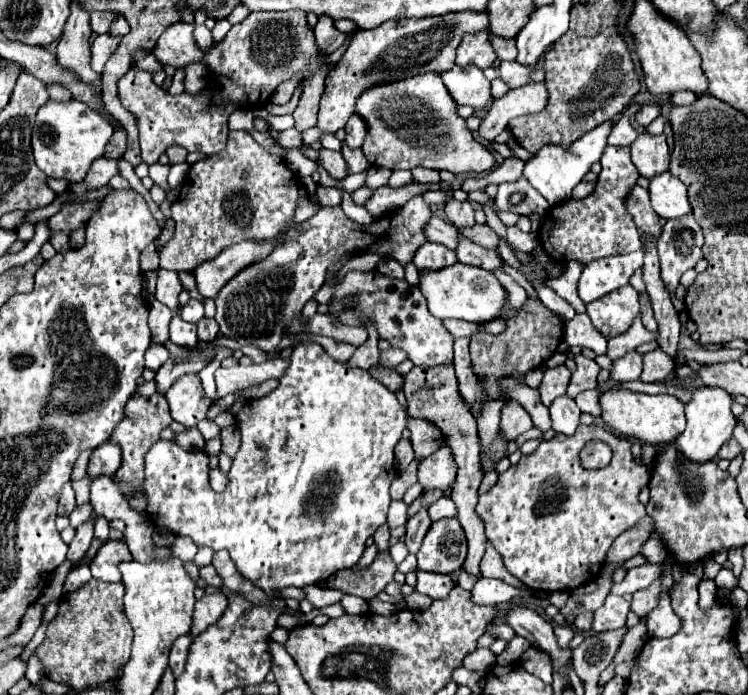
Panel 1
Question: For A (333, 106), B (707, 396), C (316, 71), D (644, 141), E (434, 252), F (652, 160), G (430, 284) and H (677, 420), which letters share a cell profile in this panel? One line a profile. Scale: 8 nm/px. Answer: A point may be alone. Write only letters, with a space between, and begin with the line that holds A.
A
B
C
D F
E
G
H

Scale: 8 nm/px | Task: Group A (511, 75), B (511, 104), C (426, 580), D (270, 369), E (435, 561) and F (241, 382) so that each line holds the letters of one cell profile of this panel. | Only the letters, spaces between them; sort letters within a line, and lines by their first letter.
A
B
C
D F
E

